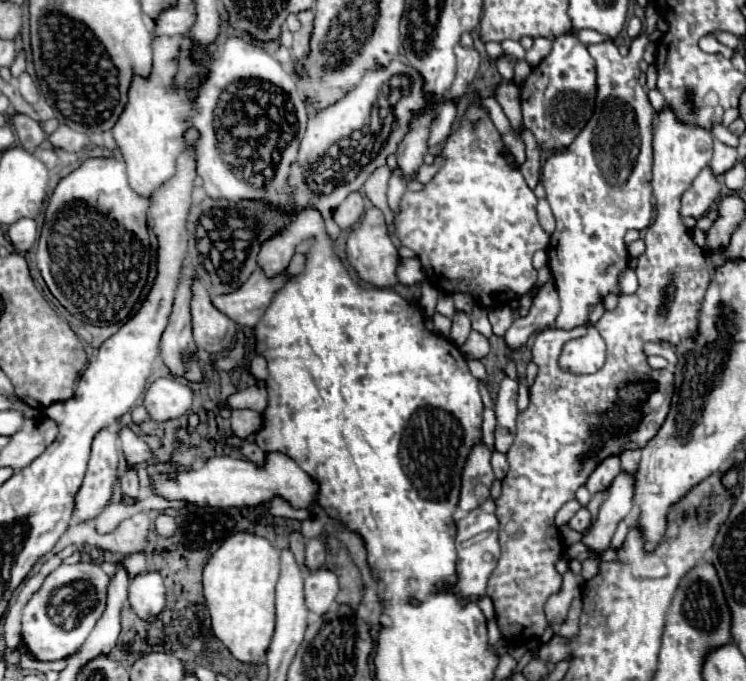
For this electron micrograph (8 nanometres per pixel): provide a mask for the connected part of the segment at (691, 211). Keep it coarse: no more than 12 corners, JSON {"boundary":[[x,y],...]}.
{"boundary":[[704,168],[682,194],[680,214],[700,218],[720,198],[720,182]]}

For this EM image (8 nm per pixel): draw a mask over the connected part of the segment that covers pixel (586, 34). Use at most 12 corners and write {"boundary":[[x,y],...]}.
{"boundary":[[590,30],[578,32],[584,46],[598,44],[606,40],[600,32]]}

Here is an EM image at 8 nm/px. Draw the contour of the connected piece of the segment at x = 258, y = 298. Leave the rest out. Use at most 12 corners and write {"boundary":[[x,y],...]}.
{"boundary":[[258,268],[214,306],[238,326],[254,328],[286,276]]}

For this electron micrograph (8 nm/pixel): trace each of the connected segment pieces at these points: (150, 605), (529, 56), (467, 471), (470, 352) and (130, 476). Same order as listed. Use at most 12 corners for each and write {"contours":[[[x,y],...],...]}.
{"contours":[[[160,572],[130,578],[132,610],[154,620],[164,610]],[[536,38],[526,62],[538,66],[552,50],[552,42]],[[484,444],[470,452],[462,472],[460,512],[478,508],[494,482]],[[470,332],[460,346],[468,360],[482,360],[488,354],[488,338]],[[128,468],[120,476],[120,486],[126,496],[138,498],[138,474]]]}

